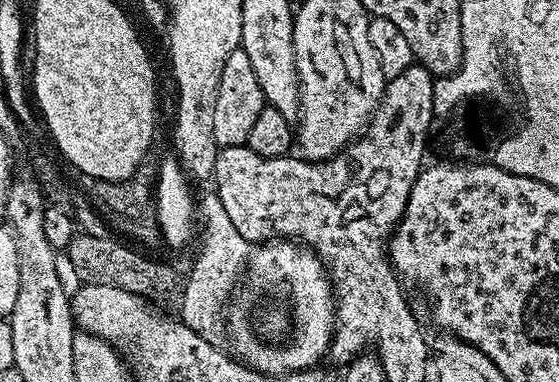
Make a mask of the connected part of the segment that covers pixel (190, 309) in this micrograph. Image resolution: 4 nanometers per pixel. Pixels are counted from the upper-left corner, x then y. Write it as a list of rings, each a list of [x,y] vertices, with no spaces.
[[[209,191],[202,199],[200,197],[197,203],[197,213],[201,245],[189,277],[186,283],[185,280],[183,283],[179,319],[193,332],[213,339],[217,337],[215,335],[220,325],[222,328],[226,303],[248,262],[251,243],[232,224],[223,201],[219,200],[219,195],[215,191]]]

